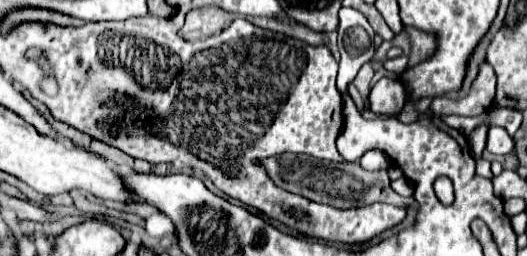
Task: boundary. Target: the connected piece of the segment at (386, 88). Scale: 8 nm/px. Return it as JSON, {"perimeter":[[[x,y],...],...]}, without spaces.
{"perimeter":[[[382,77],[370,91],[370,109],[380,115],[396,115],[404,107],[406,99],[408,95],[400,79]]]}

